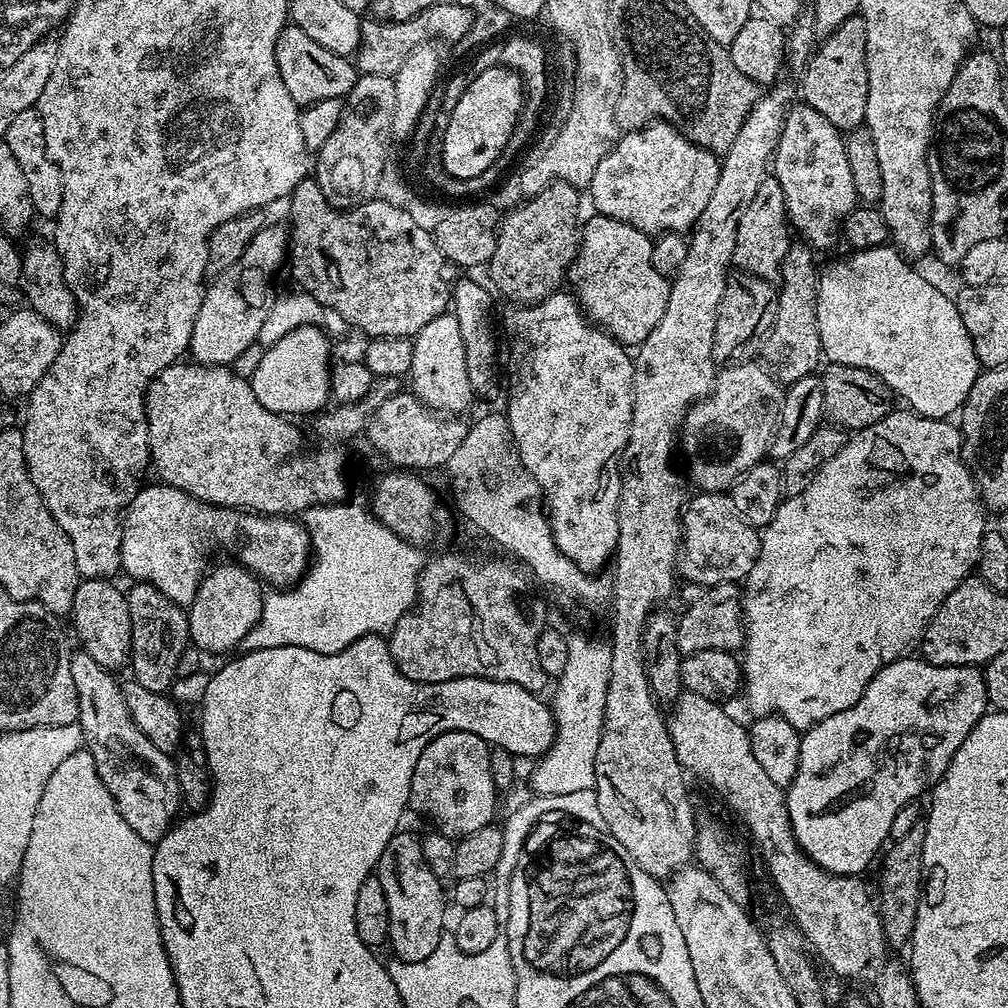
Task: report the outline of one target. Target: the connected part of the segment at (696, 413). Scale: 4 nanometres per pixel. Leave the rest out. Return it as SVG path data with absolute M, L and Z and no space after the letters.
M733 362L721 367L717 371L711 396L697 403L687 413L682 432L683 435L684 432L688 435L688 448L696 452L696 457L689 462L686 476L691 483L693 480L697 484L700 492L727 493L736 483L737 478L746 474L746 470L750 470L755 464L761 463L769 453L772 437L776 434L776 426L780 423L780 410L784 406L785 389L763 363L760 363L761 365L752 363Z

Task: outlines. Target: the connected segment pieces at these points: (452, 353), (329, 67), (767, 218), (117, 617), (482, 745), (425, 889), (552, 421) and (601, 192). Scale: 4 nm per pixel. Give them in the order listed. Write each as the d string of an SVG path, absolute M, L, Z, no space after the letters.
M445 314L434 318L412 340L414 362L410 373L411 391L427 408L441 414L464 414L464 411L474 403L470 377L466 375L466 346L462 342L462 330L458 328L458 318L454 314Z
M285 26L278 34L276 61L278 74L282 74L282 82L286 82L286 90L290 90L290 98L294 98L297 106L322 102L326 98L340 100L347 97L358 75L358 69L349 57L334 54L326 50L326 46L318 46L314 38L295 26Z
M765 178L754 194L754 202L746 206L746 214L738 222L738 234L734 246L734 264L747 275L759 276L761 280L771 281L780 275L780 264L786 258L790 247L790 225L784 211L782 186L774 178Z
M81 579L78 590L74 590L74 606L70 620L80 635L80 648L98 666L109 670L117 670L129 663L132 655L132 623L128 609L128 597L123 591L112 585L111 579L85 580Z
M454 731L434 738L422 750L414 778L410 782L411 811L429 816L431 823L444 824L444 820L464 820L464 788L496 788L492 777L490 745L478 734Z
M401 830L386 842L386 850L382 850L382 858L376 863L375 876L382 882L382 891L386 893L386 906L390 910L390 930L387 943L392 944L395 959L406 962L422 962L422 958L430 958L434 950L440 945L440 939L446 934L444 928L444 900L446 904L446 892L440 889L441 877L435 876L426 866L422 858L422 846L420 836L411 836L407 830Z
M557 290L552 295L547 296L545 300L539 300L537 304L530 304L527 306L512 306L508 313L504 316L504 332L508 335L508 380L506 376L506 396L508 392L508 408L506 407L506 415L508 417L508 431L512 434L512 442L516 445L516 451L520 453L520 461L524 463L524 469L531 474L538 482L542 493L543 503L546 505L548 513L548 525L552 531L554 542L558 546L560 553L566 558L570 558L570 562L574 562L574 566L578 566L580 571L589 574L596 574L596 571L607 565L613 559L616 550L616 539L618 538L618 498L620 497L620 459L628 445L628 435L630 434L630 426L632 425L632 365L634 363L633 357L630 355L629 349L620 341L608 335L603 328L592 323L587 316L584 315L575 295L569 294L567 291Z
M645 124L642 128L625 131L610 150L610 154L606 154L602 162L598 162L598 170L594 170L590 185L592 204L596 207L593 209L601 216L618 218L649 234L684 234L695 228L702 210L706 210L706 202L710 202L710 194L714 194L714 186L718 186L719 173L720 160L713 149L704 144L693 144L672 124Z

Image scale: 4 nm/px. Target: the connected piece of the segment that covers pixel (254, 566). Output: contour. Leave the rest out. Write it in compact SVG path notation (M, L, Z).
M163 482L145 483L128 504L124 513L120 566L129 572L136 582L152 584L166 598L181 606L191 605L200 581L204 579L206 563L204 555L215 548L224 552L236 552L235 559L243 564L257 580L268 586L292 586L309 570L312 554L312 539L308 529L299 519L287 515L266 516L239 508L223 508L217 504L207 504L205 500L194 498L182 490Z

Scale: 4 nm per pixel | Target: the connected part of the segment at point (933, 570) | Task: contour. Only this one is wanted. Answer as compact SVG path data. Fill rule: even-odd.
M893 410L874 426L853 431L846 446L818 470L814 482L802 494L788 496L762 530L760 556L750 574L742 581L742 611L744 613L744 647L742 649L742 696L748 699L753 717L785 716L790 726L801 730L814 727L830 714L850 710L866 690L866 686L890 662L911 657L924 639L924 631L942 606L942 602L976 572L978 554L986 531L986 509L978 499L976 479L960 457L960 429L947 419L932 420L911 410Z

